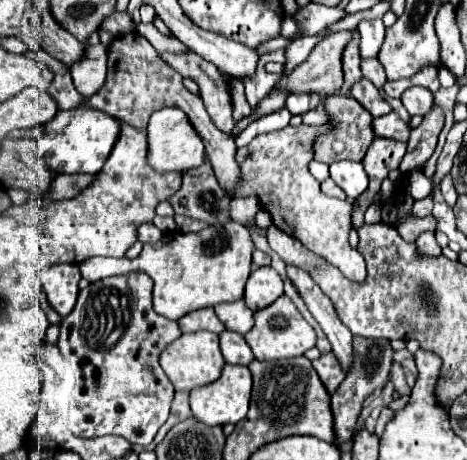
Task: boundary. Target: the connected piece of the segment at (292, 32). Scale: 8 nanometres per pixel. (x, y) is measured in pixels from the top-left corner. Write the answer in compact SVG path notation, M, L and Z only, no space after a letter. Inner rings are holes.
M285 16L282 21L282 30L280 35L288 38L295 36L300 31L296 21L291 16Z

